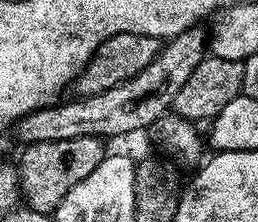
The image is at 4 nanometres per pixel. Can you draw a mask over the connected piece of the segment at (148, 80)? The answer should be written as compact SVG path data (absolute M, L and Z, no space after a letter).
M199 26L186 28L181 34L170 37L160 47L157 58L153 58L153 62L149 62L149 66L145 66L145 70L141 70L141 74L137 74L131 80L121 82L96 96L74 98L75 100L69 101L68 104L56 102L46 108L34 108L17 122L20 145L59 142L65 138L79 138L81 136L108 138L107 136L123 136L126 132L139 132L142 128L150 129L161 117L172 111L177 98L177 90L181 90L181 86L185 86L185 82L189 82L189 74L193 74L195 67L208 55L209 36L206 31L202 32L201 28Z

